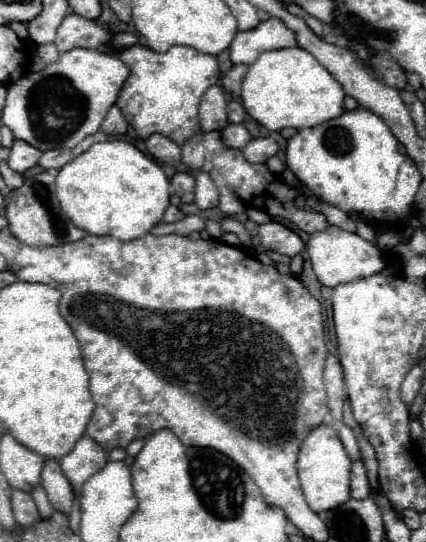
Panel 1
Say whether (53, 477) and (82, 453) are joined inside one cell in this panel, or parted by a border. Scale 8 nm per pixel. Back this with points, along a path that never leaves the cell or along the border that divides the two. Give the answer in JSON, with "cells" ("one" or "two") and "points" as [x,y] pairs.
{"cells":"two","points":[[58,460],[64,475],[70,480],[73,492],[75,493],[73,509]]}

